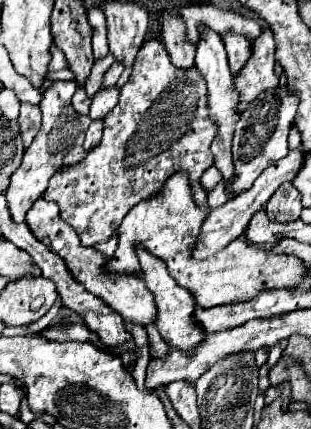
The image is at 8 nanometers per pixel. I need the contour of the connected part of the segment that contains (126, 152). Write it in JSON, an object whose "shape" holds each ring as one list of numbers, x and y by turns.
{"shape":[[148,39,134,61,132,75,128,83,120,89,120,99,116,107,104,117,104,135,102,141,88,151,86,159,76,165,60,167,44,193,46,201,54,201,60,207,60,219,64,219,80,237,84,245,104,243,112,237,122,217,140,201,160,193,164,183,174,173,186,173,190,189,198,207,210,209,206,201,206,191,200,185,202,173,214,165,210,153,210,143,216,135,216,125,208,117,206,105,206,83,196,69,178,69,170,63,170,57,164,45,158,39]]}

